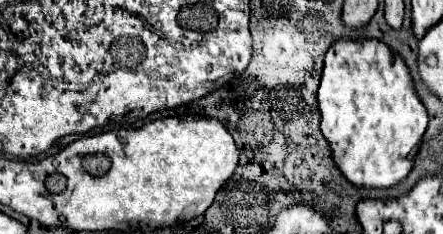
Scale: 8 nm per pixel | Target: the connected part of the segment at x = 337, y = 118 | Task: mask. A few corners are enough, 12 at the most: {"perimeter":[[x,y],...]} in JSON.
{"perimeter":[[337,39],[321,131],[357,187],[403,181],[427,129],[409,67]]}

